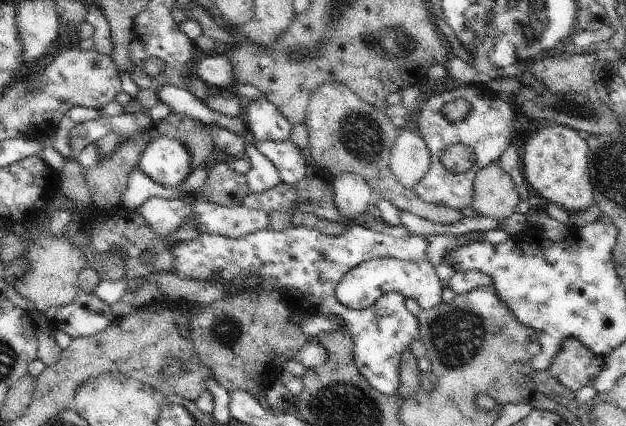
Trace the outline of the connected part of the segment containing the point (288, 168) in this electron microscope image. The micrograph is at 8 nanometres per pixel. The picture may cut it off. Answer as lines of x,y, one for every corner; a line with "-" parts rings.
252,139
252,141
257,150
275,165
283,183
301,184
306,178
310,170
307,158
290,139
284,141

